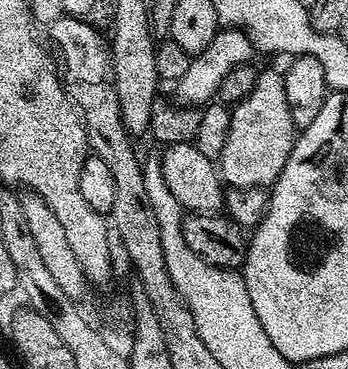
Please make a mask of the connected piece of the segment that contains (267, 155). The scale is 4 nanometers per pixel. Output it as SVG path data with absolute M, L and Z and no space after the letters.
M264 70L253 93L234 104L231 111L228 139L221 156L222 182L228 188L270 188L285 169L285 161L289 161L289 153L296 138L297 128L291 119L291 106L285 97L283 76L278 70Z

